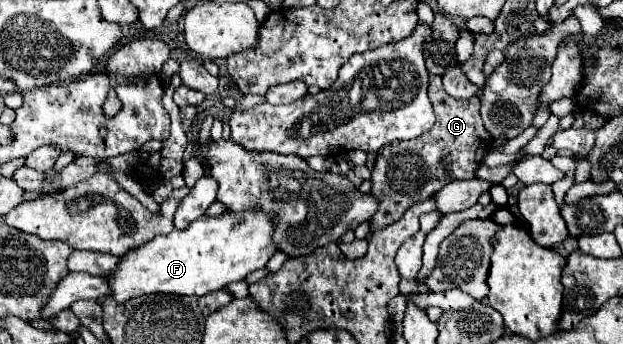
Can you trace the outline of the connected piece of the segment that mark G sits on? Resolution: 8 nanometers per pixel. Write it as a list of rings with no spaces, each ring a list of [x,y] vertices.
[[[430,75],[428,79],[428,97],[436,113],[436,123],[420,137],[393,141],[378,151],[372,169],[372,195],[378,199],[378,211],[372,215],[370,233],[398,221],[408,207],[430,199],[444,183],[474,179],[476,167],[492,149],[492,135],[488,135],[480,119],[480,99],[458,101],[444,91],[440,75]]]

